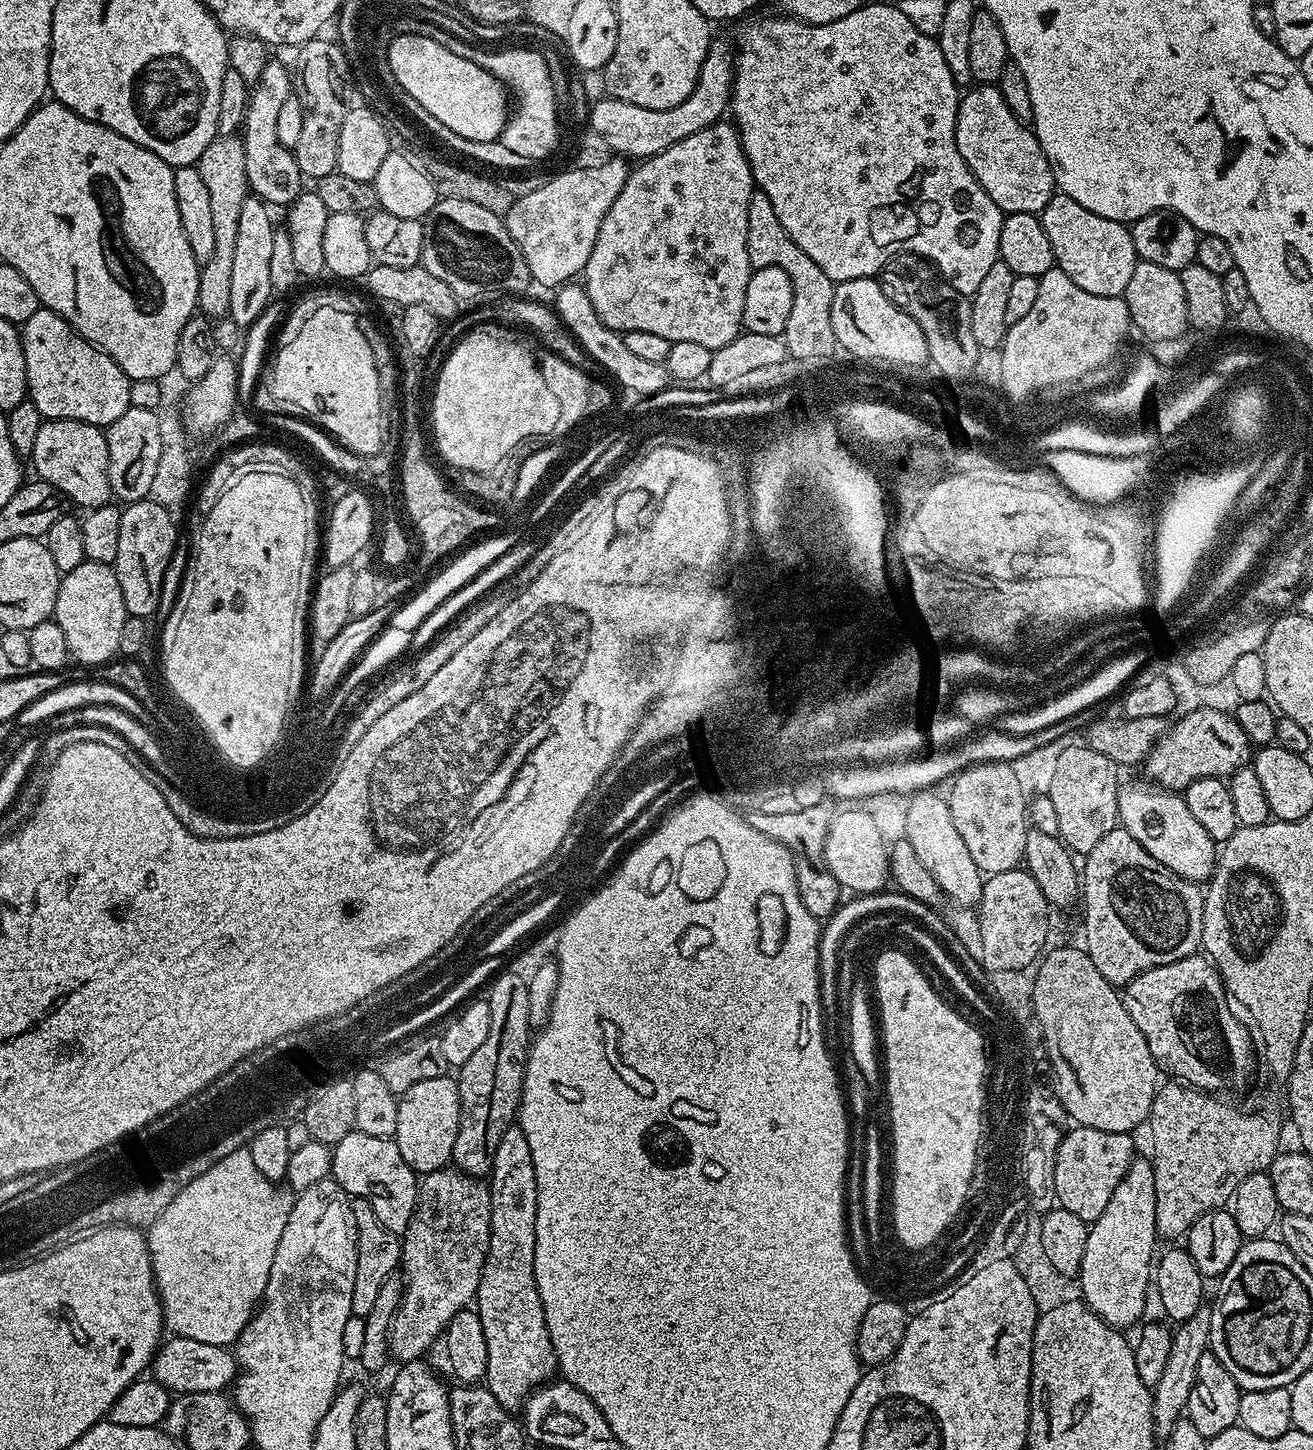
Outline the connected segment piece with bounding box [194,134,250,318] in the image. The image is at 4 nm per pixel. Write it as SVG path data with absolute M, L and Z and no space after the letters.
M239 135L221 136L202 150L195 165L206 190L210 190L210 207L214 221L214 258L203 264L198 282L197 309L209 318L228 316L230 306L230 269L234 267L234 242L238 238L238 218L242 214L242 202L250 195L246 178L246 146Z

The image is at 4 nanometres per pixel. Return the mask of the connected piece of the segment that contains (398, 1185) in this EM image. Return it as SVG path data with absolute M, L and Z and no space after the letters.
M353 1130L334 1145L331 1154L331 1179L338 1181L349 1196L370 1202L370 1210L374 1210L378 1222L382 1222L386 1230L403 1234L414 1214L418 1176L406 1166L406 1158L402 1158L395 1139L374 1138L374 1134Z

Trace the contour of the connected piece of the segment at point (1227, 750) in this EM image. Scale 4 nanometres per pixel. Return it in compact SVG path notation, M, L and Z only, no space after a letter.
M1202 707L1185 712L1176 725L1169 727L1153 746L1146 759L1147 775L1159 787L1183 790L1198 778L1231 777L1253 759L1254 745L1246 730L1238 726L1235 715L1222 710Z

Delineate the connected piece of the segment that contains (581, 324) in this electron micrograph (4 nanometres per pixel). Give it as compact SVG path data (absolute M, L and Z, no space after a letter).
M569 282L555 289L554 307L558 318L564 323L564 329L580 344L580 349L592 359L593 365L605 368L620 383L623 391L634 391L641 398L659 397L670 387L670 377L664 363L649 362L626 347L623 335L615 332L610 326L598 318L594 310L594 302L590 302L590 294L583 283Z

